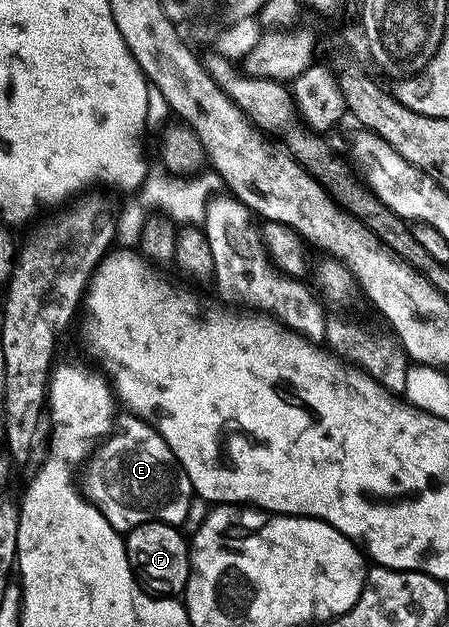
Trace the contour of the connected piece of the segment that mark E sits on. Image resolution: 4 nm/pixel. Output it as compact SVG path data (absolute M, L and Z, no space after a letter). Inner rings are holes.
M125 416L117 418L112 432L85 462L86 474L83 477L81 474L80 485L86 500L119 531L129 531L149 521L181 526L181 521L190 513L190 504L196 501L188 475L178 464L168 443L164 443L162 436L149 423L141 417Z

